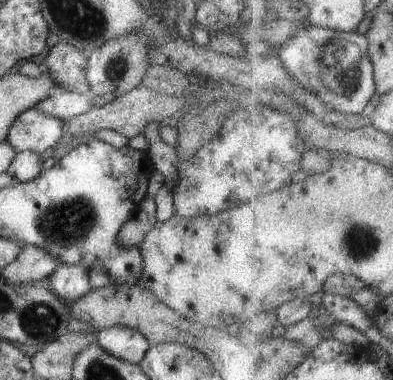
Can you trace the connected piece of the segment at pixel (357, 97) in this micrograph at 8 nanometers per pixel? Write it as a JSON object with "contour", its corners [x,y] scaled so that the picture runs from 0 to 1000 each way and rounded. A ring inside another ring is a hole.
{"contour":[[[786,66],[707,124],[702,139],[761,221],[804,242],[832,284],[888,305],[924,297],[957,245],[952,166],[936,129],[939,105],[929,92]]]}

